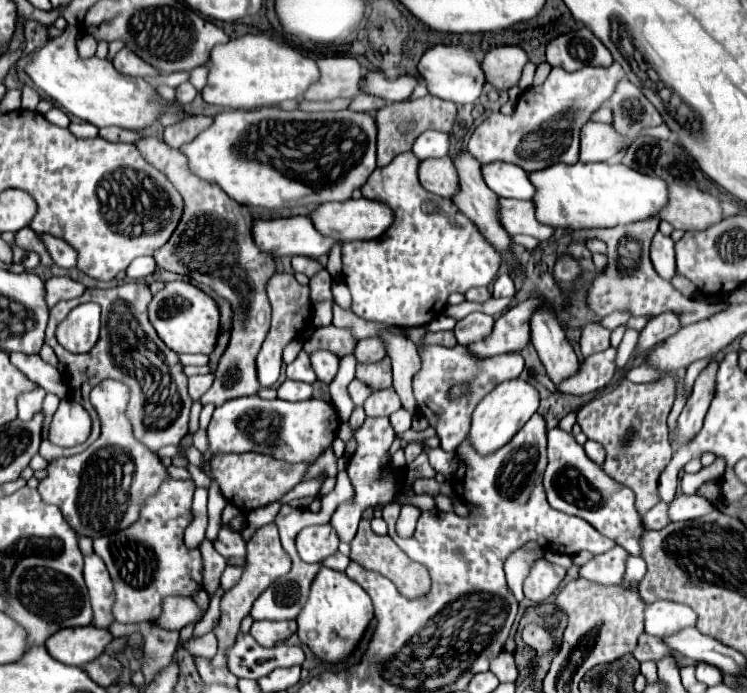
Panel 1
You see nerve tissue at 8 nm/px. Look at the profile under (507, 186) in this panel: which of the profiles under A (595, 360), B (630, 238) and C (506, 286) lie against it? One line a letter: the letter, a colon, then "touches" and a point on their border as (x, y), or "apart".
A: apart
B: apart
C: apart

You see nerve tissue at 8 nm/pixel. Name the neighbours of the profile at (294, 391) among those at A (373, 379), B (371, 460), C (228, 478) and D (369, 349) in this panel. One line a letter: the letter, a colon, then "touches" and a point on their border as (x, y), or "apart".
A: apart
B: apart
C: apart
D: apart

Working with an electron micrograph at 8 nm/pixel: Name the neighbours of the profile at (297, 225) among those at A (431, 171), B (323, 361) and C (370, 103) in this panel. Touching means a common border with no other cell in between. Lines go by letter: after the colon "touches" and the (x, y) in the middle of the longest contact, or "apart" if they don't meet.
A: apart
B: apart
C: apart

